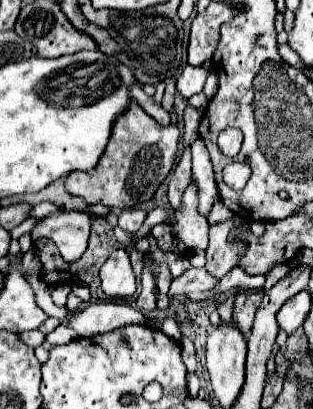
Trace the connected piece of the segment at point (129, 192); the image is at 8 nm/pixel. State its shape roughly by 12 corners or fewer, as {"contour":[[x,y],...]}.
{"contour":[[137,101],[65,189],[117,211],[153,197],[181,131]]}

